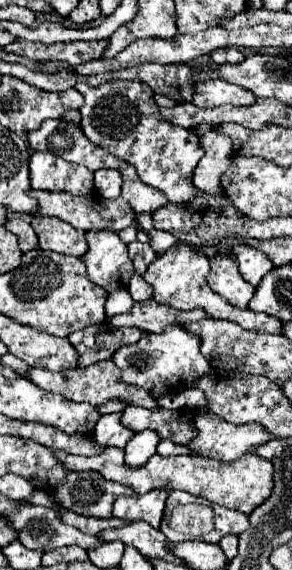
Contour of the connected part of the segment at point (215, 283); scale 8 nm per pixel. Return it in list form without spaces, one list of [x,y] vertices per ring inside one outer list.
[[[218,256],[218,258],[210,260],[210,266],[212,266],[212,270],[210,270],[208,286],[216,294],[226,298],[232,306],[248,308],[248,302],[252,300],[256,288],[242,278],[236,260]]]

